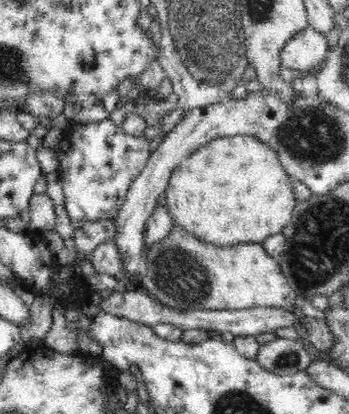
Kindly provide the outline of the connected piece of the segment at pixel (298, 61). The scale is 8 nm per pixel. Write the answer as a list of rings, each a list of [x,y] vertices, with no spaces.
[[[307,25],[283,45],[280,61],[282,66],[298,70],[302,76],[317,74],[328,57],[327,50],[326,36]]]

